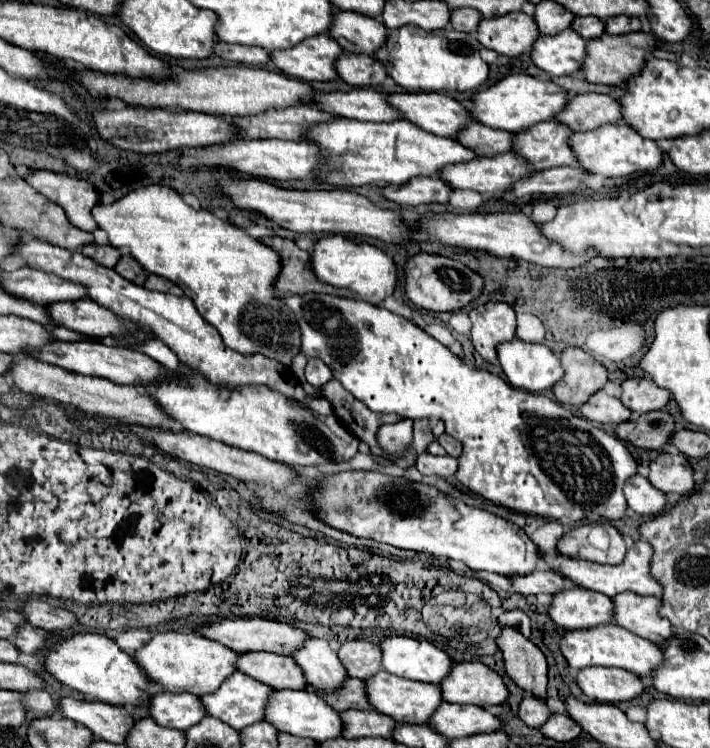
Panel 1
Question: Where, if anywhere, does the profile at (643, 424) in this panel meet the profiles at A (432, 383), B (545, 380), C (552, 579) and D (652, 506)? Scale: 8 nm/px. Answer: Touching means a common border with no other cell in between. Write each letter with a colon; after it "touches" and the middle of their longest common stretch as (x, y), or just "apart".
A: touches (620, 439)
B: apart
C: apart
D: apart

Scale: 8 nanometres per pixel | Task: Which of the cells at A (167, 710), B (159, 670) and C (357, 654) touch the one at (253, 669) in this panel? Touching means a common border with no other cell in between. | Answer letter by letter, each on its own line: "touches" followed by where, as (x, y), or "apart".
A: apart
B: touches (233, 662)
C: apart

